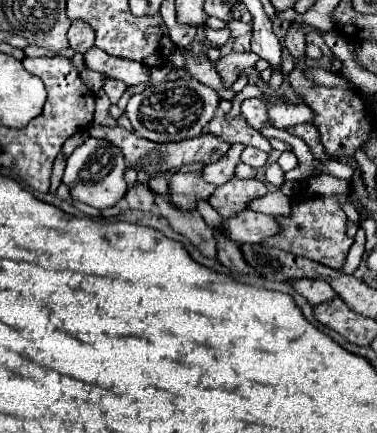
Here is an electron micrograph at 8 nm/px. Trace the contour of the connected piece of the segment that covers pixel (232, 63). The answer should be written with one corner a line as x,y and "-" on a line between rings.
233,51
227,57
221,57
215,63
215,69
219,71
219,75
223,77
225,87
229,89
235,83
235,79
243,73
243,69
253,67
257,61
259,61
259,55
255,55
253,51
249,51
249,53
235,53

